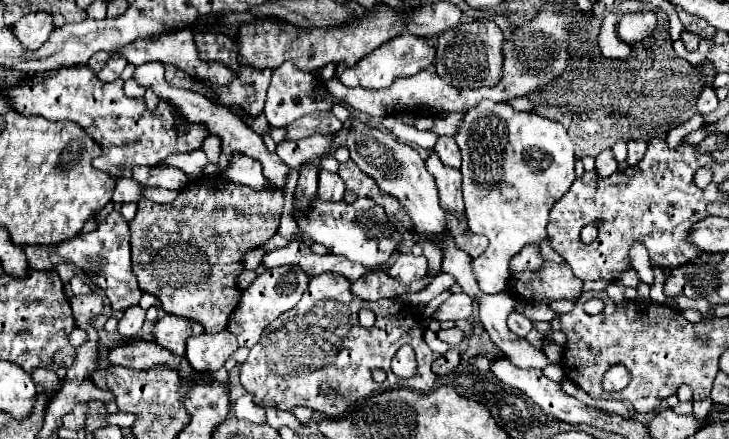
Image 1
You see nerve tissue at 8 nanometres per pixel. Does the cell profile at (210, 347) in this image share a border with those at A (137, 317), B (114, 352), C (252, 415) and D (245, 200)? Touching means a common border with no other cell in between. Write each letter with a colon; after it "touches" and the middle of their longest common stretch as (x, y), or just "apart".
A: apart
B: touches (189, 363)
C: apart
D: touches (216, 332)

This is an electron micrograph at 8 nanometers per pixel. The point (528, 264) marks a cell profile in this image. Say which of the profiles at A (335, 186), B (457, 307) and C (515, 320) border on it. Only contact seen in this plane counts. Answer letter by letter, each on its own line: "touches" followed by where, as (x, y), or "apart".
A: apart
B: apart
C: apart

